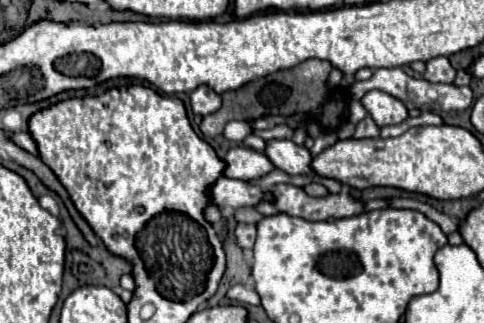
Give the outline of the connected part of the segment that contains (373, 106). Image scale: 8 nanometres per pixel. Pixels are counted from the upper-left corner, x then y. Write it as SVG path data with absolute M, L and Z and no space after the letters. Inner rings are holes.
M367 91L365 97L361 99L365 111L373 117L373 121L379 127L385 125L397 125L403 119L407 119L407 109L405 105L401 105L401 101L397 101L393 95L389 93L381 93L381 91Z

